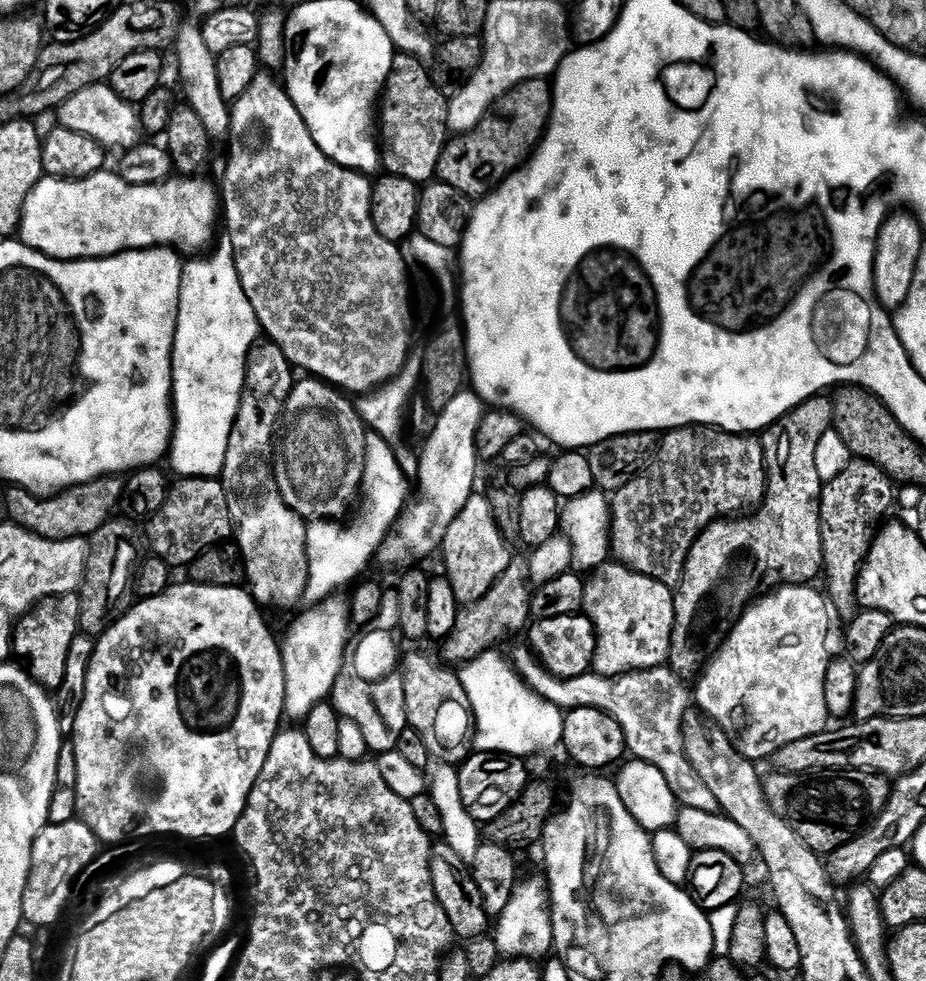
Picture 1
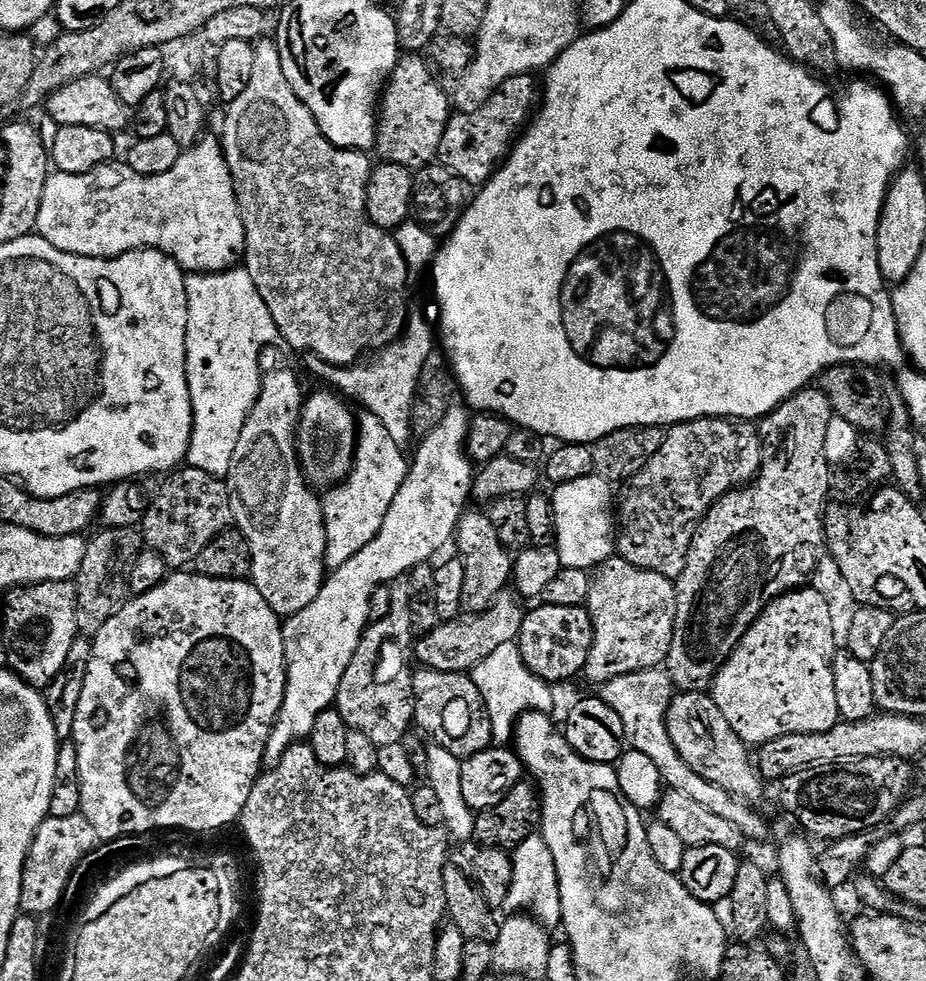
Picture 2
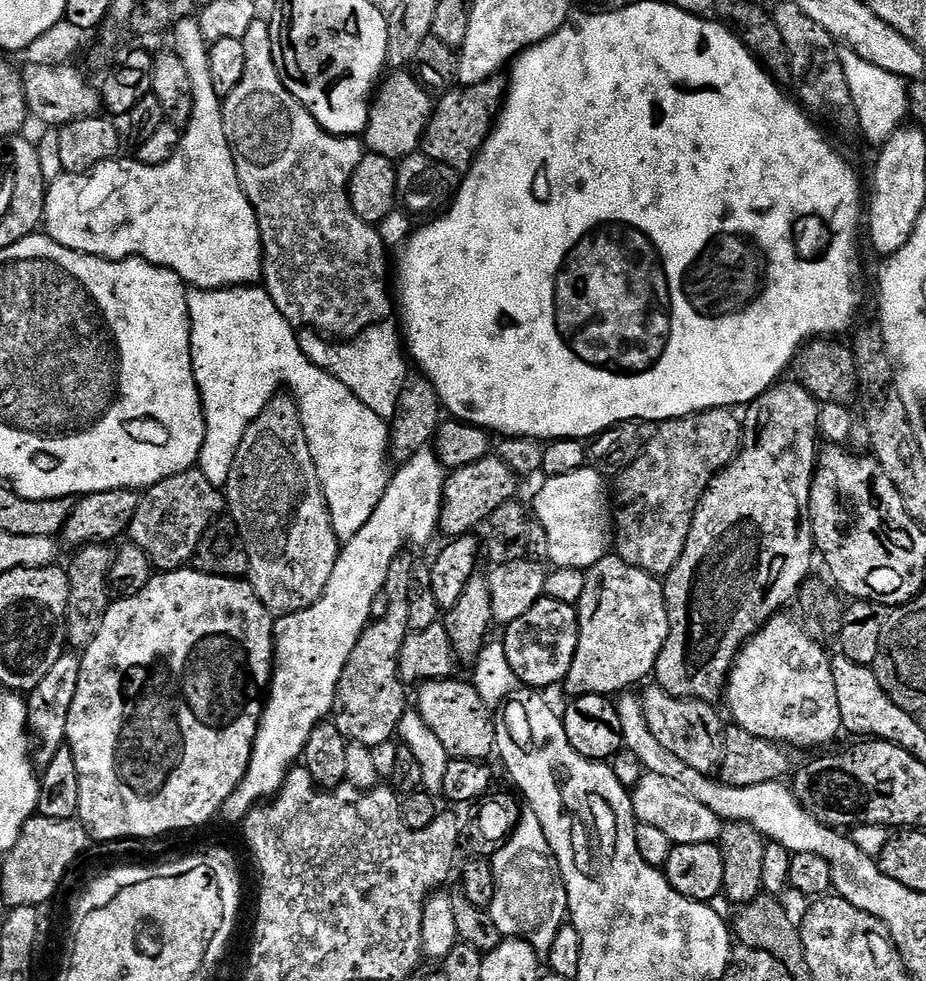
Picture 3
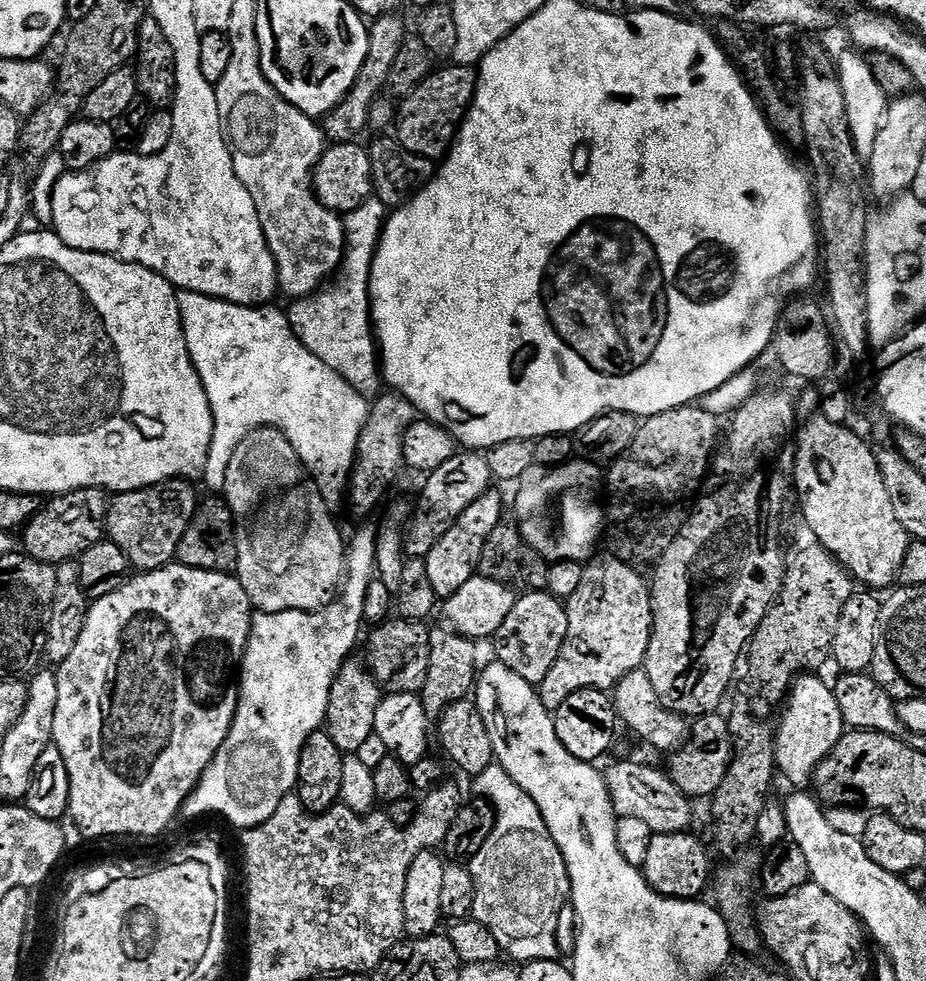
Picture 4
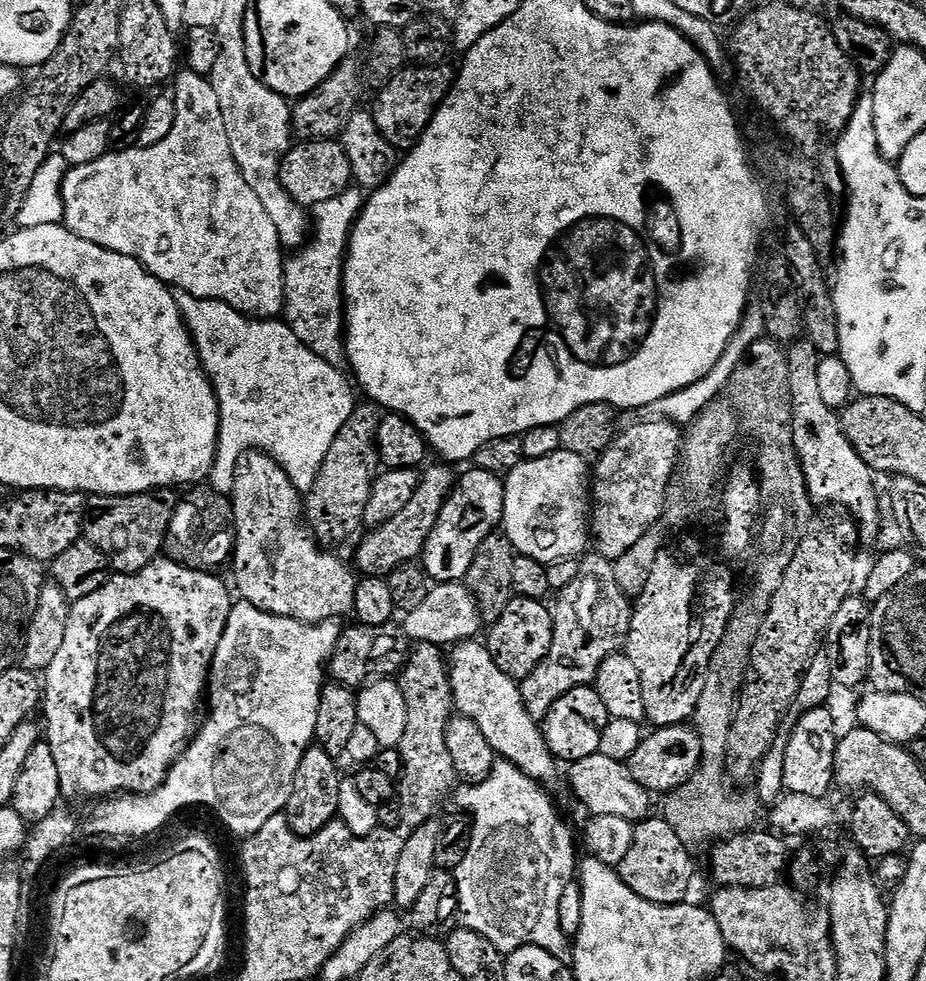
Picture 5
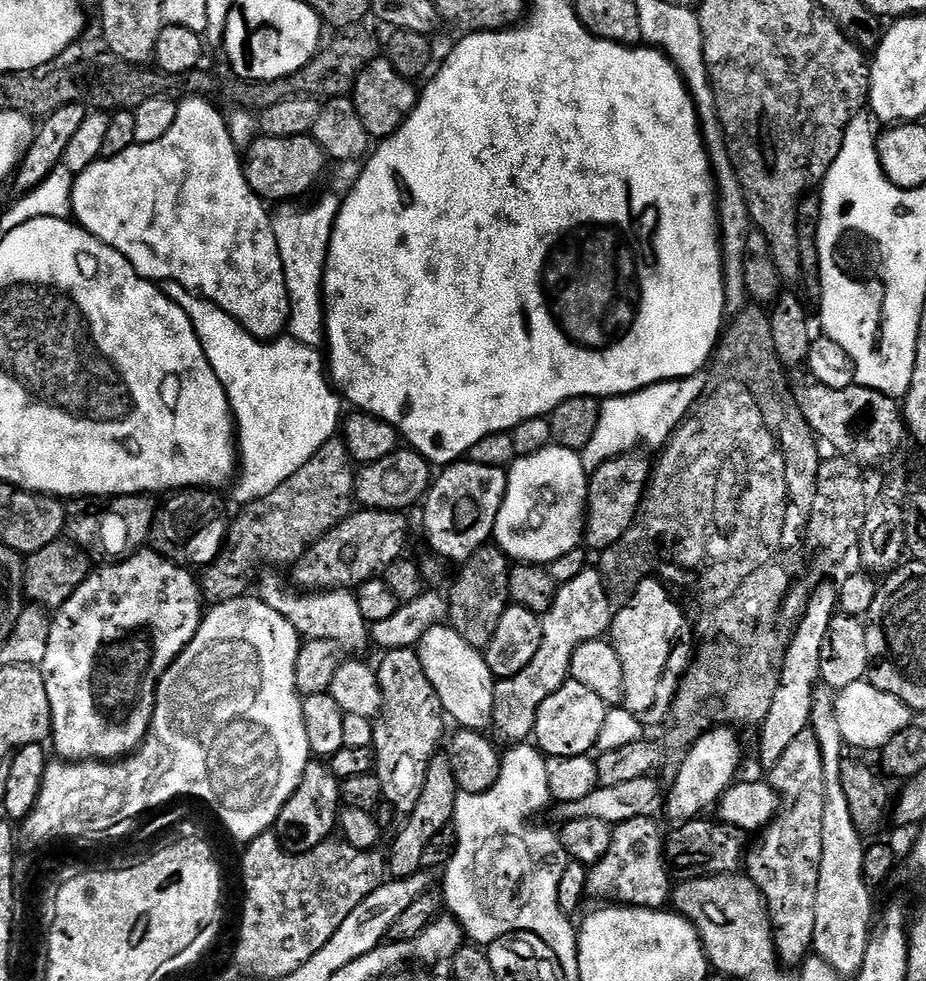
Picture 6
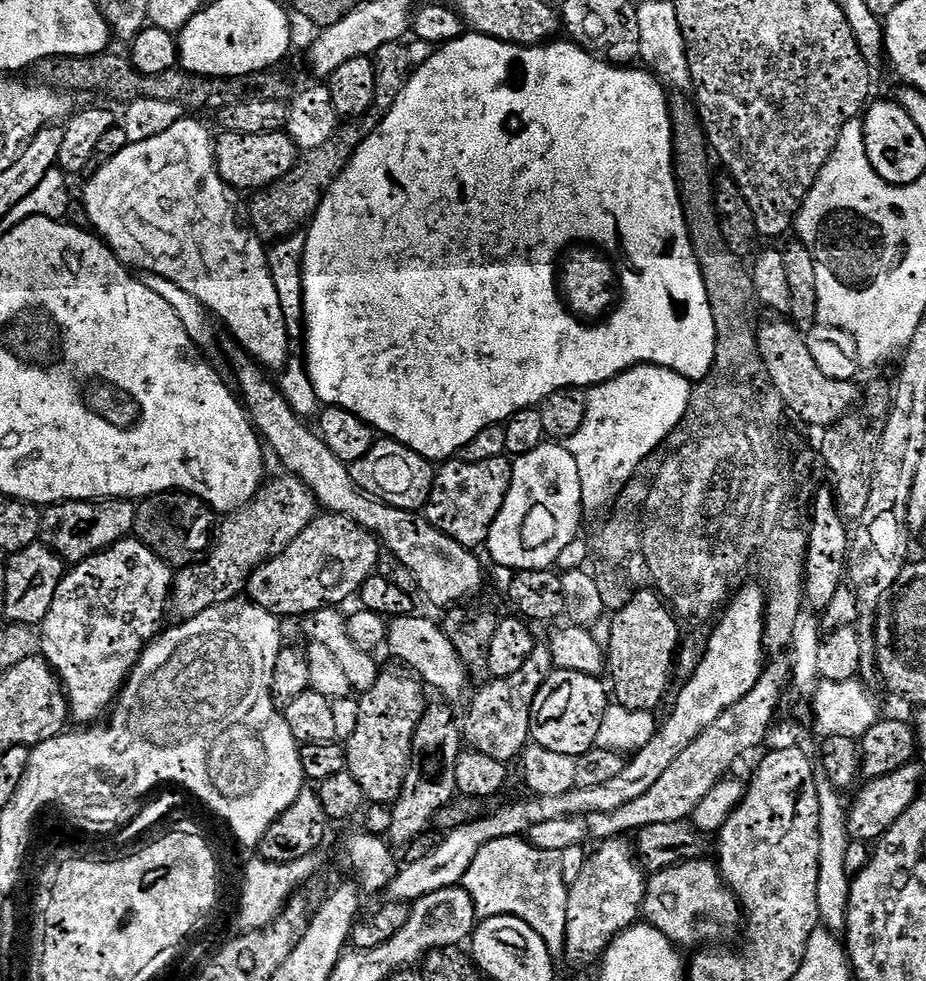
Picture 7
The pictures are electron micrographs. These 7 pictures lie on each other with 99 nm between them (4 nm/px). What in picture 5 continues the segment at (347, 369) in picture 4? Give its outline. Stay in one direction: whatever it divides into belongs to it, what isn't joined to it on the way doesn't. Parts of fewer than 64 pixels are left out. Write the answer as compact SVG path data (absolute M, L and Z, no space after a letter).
M351 186L346 191L340 193L338 196L326 200L326 202L320 202L318 205L311 207L310 216L312 219L312 235L308 243L302 248L295 256L293 261L287 261L284 266L284 320L285 323L291 326L297 334L299 340L312 349L312 352L318 354L324 361L330 362L332 365L342 368L347 365L347 343L345 332L345 318L344 318L344 296L343 296L343 282L344 282L344 261L347 257L348 241L351 239L351 230L356 223L357 218L360 216L361 210L366 203L365 191L358 186Z

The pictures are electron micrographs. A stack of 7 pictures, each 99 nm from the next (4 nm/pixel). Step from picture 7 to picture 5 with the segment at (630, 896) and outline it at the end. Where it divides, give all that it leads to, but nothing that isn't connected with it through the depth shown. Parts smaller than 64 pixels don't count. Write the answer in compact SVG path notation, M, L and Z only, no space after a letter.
M649 818L635 825L630 850L627 851L626 858L623 858L619 864L622 869L620 877L622 882L626 882L626 886L630 886L630 890L634 890L634 894L646 898L646 902L682 904L689 899L688 891L692 888L692 860L694 860L693 853L688 852L686 846L682 846L682 838L674 834L674 830L663 818L656 818L656 820Z

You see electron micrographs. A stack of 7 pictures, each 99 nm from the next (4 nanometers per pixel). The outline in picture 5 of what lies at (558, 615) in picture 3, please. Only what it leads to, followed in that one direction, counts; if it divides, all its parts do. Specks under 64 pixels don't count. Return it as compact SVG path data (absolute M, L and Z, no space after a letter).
M530 597L514 598L510 606L502 610L502 618L487 629L486 645L494 662L517 682L525 680L544 661L552 645L554 616L546 604Z

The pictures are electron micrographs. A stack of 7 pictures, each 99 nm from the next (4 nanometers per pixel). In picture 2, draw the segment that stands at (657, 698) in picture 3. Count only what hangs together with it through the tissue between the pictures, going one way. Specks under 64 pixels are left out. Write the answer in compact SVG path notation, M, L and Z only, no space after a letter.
M680 692L666 704L668 735L666 740L689 769L706 782L721 788L739 801L750 802L753 796L763 801L766 784L761 780L750 757L749 745L730 730L730 722L722 718L722 710L711 695L702 692Z

